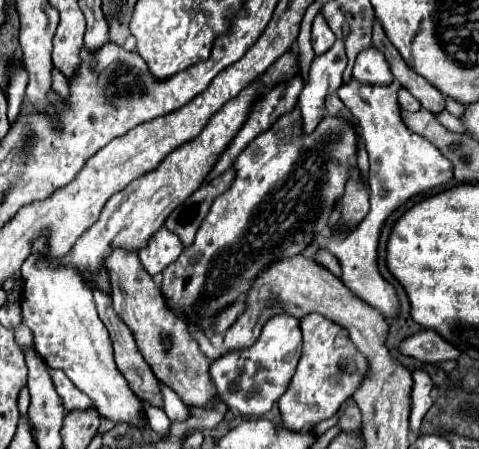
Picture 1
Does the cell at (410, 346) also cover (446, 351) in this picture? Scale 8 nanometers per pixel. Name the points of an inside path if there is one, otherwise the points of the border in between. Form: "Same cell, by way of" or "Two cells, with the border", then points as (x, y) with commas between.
Same cell, by way of (432, 357)

